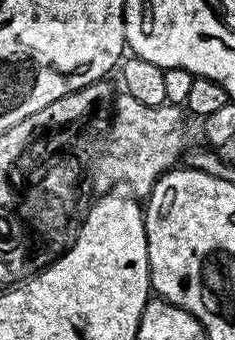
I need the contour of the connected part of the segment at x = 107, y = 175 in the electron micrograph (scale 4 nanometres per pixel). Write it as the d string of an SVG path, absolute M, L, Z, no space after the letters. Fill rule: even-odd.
M124 91L119 92L112 107L114 112L108 144L91 177L91 188L97 194L104 195L127 179L142 195L147 194L159 177L179 162L177 160L186 145L183 110L169 103L150 107L137 102Z

